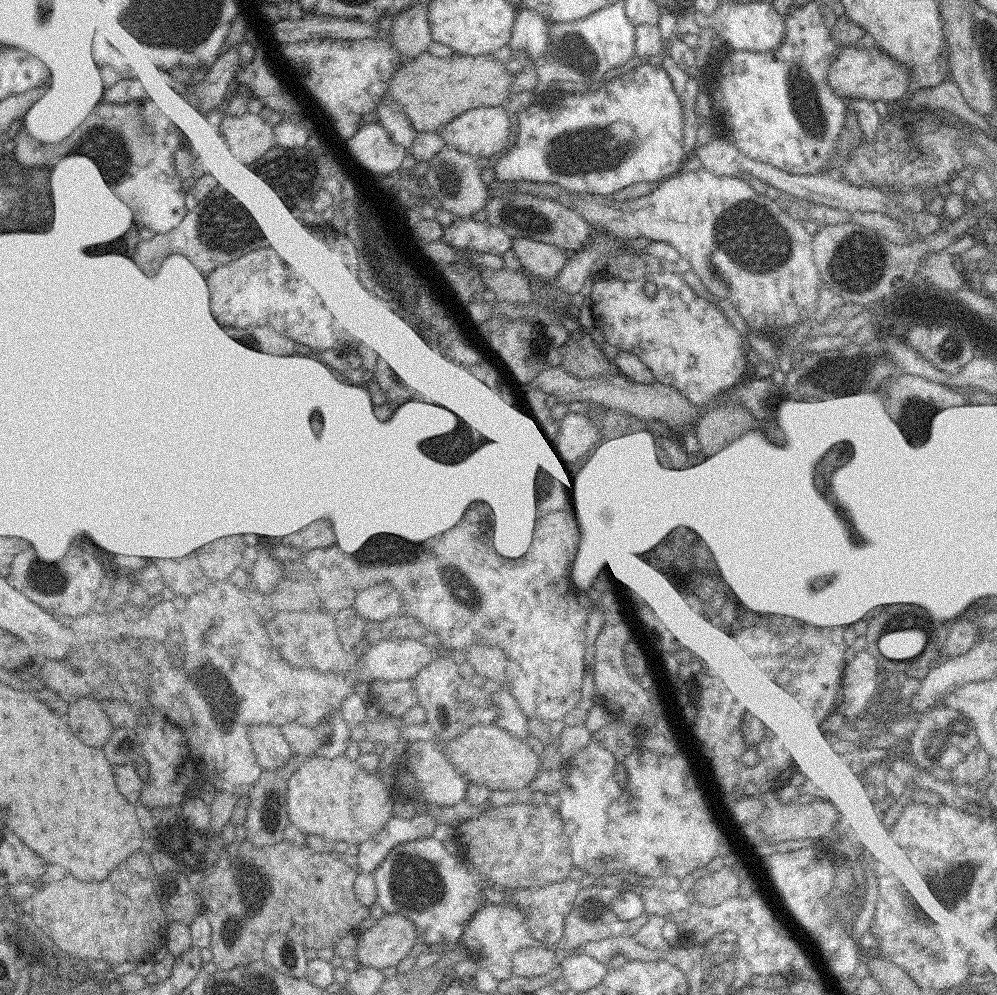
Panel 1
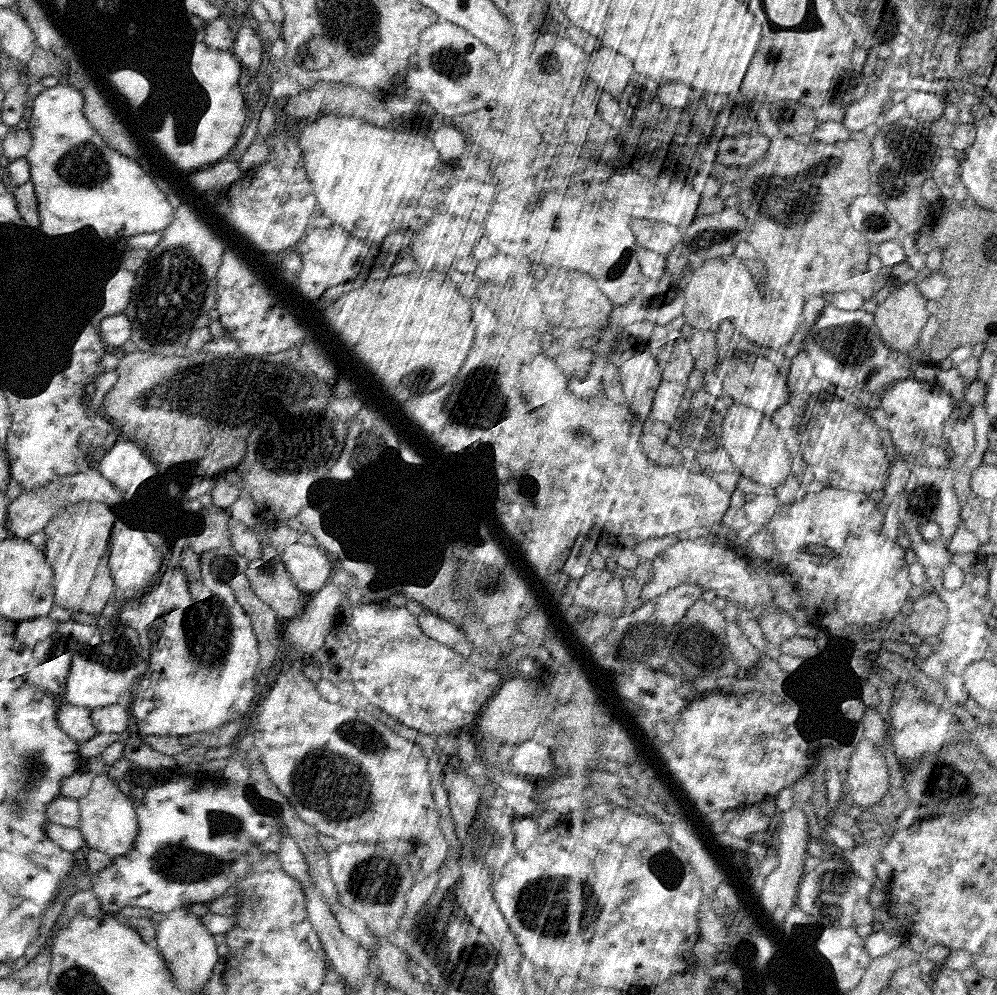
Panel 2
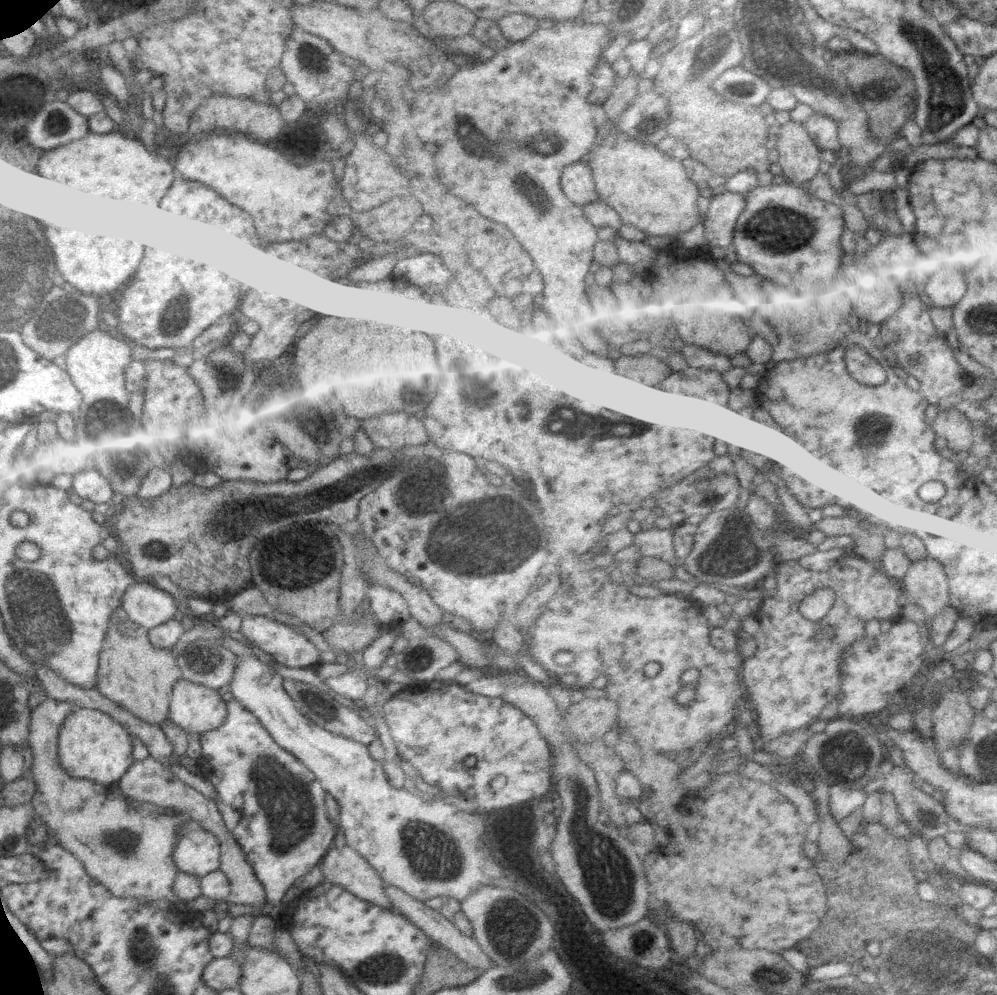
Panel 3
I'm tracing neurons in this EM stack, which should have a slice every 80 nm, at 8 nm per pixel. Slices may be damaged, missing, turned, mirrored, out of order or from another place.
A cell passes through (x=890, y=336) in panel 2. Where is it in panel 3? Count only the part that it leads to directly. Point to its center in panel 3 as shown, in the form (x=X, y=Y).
(x=799, y=154)

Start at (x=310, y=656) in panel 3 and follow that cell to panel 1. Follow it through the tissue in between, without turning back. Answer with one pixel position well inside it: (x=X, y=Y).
(x=475, y=234)

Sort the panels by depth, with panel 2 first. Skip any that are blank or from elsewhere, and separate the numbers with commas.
2, 1, 3

